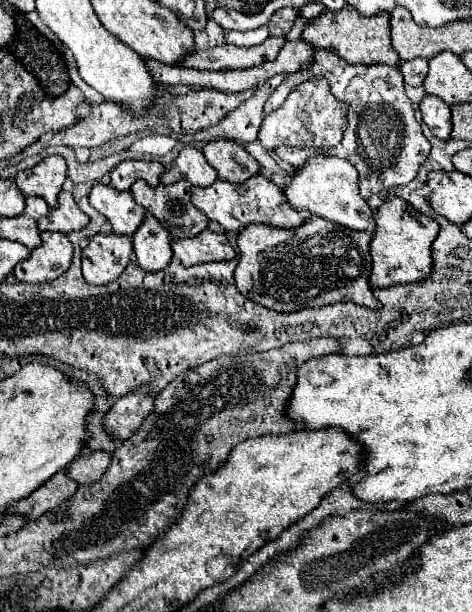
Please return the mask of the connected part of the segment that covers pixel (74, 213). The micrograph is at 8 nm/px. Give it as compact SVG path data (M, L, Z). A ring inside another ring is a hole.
M61 191L59 207L51 209L49 215L39 221L39 231L71 233L71 231L81 231L87 225L89 225L89 217L77 207L73 195L69 191Z

